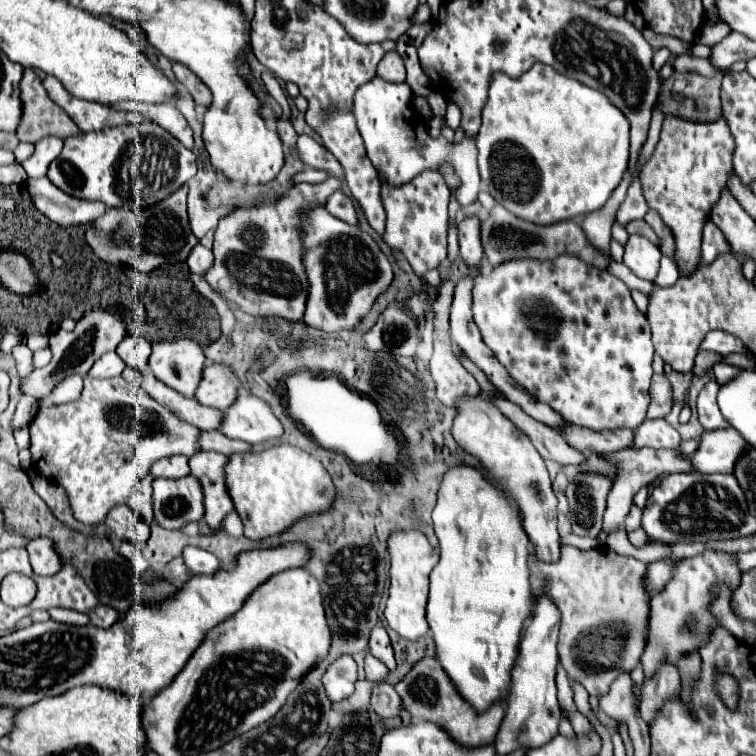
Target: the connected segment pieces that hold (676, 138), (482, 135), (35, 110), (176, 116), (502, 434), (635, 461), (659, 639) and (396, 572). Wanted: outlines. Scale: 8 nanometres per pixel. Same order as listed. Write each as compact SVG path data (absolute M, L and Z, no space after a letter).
M667 116L663 120L659 144L639 174L649 208L657 210L675 234L679 248L675 260L681 272L697 268L703 222L709 218L709 210L719 200L721 190L727 186L727 176L733 170L733 150L735 142L725 120L699 124Z
M537 62L535 66L531 66L531 70L527 70L519 78L509 78L507 74L501 74L501 72L493 76L491 88L489 88L489 100L487 100L487 106L483 108L483 124L477 134L477 148L479 148L479 172L481 172L483 188L497 200L497 204L513 212L517 218L545 226L545 224L555 224L567 218L595 212L607 202L615 186L621 182L623 172L627 170L627 164L629 164L629 122L627 118L623 118L623 112L609 102L605 94L599 94L599 90L591 90L589 86L583 86L581 82L575 82L551 70L551 66L543 66L541 62Z
M25 70L19 82L23 98L23 118L15 132L21 142L37 142L49 134L69 138L79 134L79 128L71 122L63 108L59 108L43 88L43 82L35 70Z
M121 102L115 108L121 110L131 110L137 112L153 122L157 122L159 126L163 126L165 130L169 130L177 140L183 142L183 146L193 148L193 132L185 120L185 116L173 106L173 104L143 104L143 102Z
M459 398L455 410L457 416L451 428L455 442L465 452L475 456L495 482L503 484L505 480L509 498L521 512L521 524L533 546L535 558L539 562L557 562L561 552L561 540L557 534L557 496L551 488L545 460L539 458L539 452L535 450L535 446L531 446L527 434L523 434L523 430L511 424L511 420L489 398Z
M625 448L613 454L601 454L603 460L607 460L609 464L613 464L615 472L613 472L613 486L609 490L607 496L607 510L605 510L605 518L603 518L603 532L605 534L613 534L617 530L623 528L625 516L631 510L633 504L633 496L647 484L651 484L655 478L663 476L663 474L673 474L673 472L691 472L691 464L687 458L679 456L677 450L655 450L655 448L643 448L643 450L635 450L635 448Z
M705 550L703 554L699 554L695 558L685 558L685 562L683 560L679 562L675 576L667 584L667 592L663 590L661 594L655 596L655 600L651 600L649 644L641 658L645 676L653 676L663 658L677 662L679 654L689 652L689 650L699 650L699 646L705 642L709 630L717 626L715 618L707 610L711 604L709 588L715 582L723 580L729 584L731 590L735 590L735 586L739 584L739 574L741 574L741 570L735 566L733 556L725 554L725 552Z
M395 530L391 532L391 538L387 542L391 566L391 586L389 586L389 598L385 606L385 618L387 624L403 638L417 640L429 632L427 620L425 620L425 604L429 594L429 572L435 568L439 554L433 552L429 540L419 530Z

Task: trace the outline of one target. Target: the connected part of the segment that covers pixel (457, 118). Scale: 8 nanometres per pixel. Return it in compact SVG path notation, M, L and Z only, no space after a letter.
M448 103L445 117L448 126L456 130L461 121L461 111L459 107L455 103Z

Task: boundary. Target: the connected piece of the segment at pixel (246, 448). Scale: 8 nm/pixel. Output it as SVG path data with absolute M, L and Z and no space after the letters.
M219 430L201 432L199 448L201 448L201 450L215 450L215 452L221 452L221 454L225 454L225 456L251 452L251 444L241 442L241 440L231 440L231 438L227 438L225 434L219 434Z

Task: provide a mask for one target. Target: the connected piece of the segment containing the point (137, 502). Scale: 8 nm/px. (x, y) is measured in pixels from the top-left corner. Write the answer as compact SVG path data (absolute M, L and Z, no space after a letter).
M147 474L143 480L139 480L139 484L135 486L133 494L129 496L129 506L147 522L153 522L153 480L151 474Z

